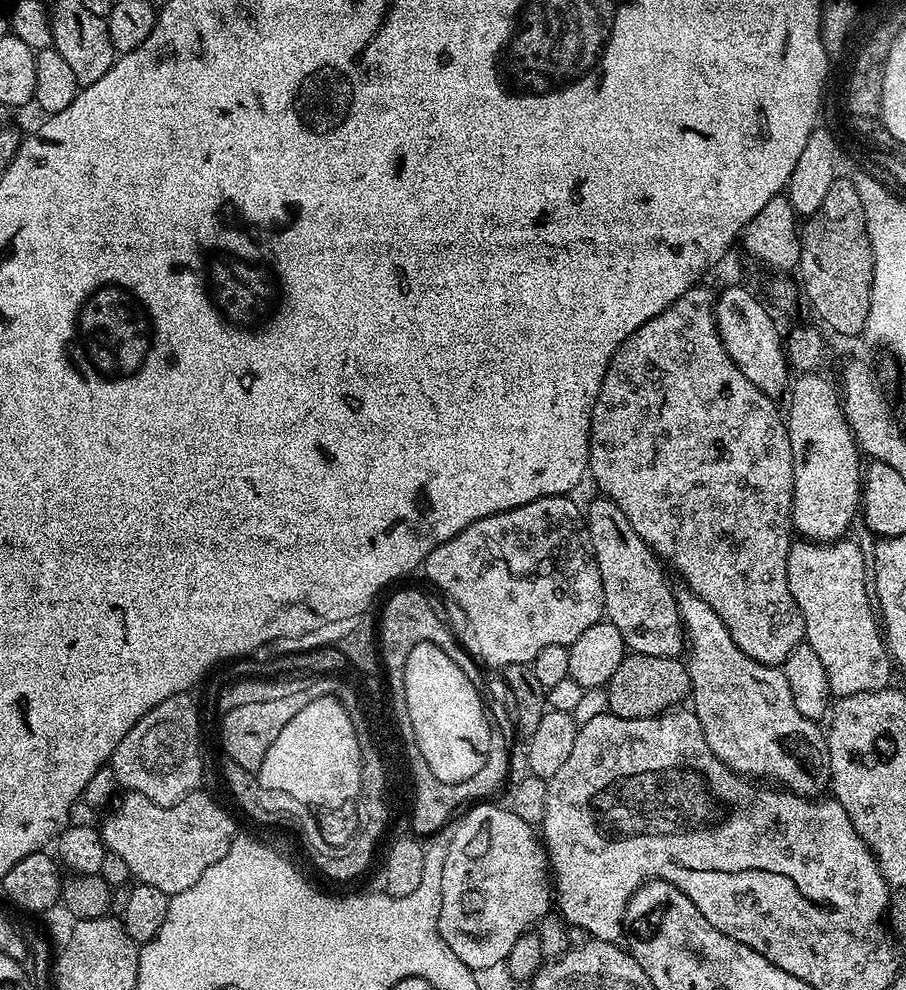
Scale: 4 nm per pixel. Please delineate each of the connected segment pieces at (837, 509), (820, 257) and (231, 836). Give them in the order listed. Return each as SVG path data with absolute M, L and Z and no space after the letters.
M800 374L787 393L786 423L792 465L792 527L803 539L830 544L845 539L862 504L862 453L847 422L841 393L820 374Z
M837 178L830 186L822 206L802 224L800 242L800 262L798 273L804 283L804 296L816 316L828 328L833 328L840 336L860 336L866 326L866 318L870 314L870 294L874 278L874 254L872 239L866 230L866 210L862 210L862 202L858 198L858 190L854 190L851 179Z
M204 790L191 792L171 808L158 806L137 792L125 791L123 795L119 797L120 805L119 800L115 805L116 813L99 825L105 849L130 866L133 881L154 886L168 897L190 890L230 850L238 835L231 814L212 801Z

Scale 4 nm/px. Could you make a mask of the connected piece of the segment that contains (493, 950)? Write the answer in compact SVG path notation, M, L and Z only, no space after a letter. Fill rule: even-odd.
M492 802L477 803L464 813L464 821L457 826L452 841L446 844L446 858L442 866L440 933L446 946L450 946L450 950L454 950L468 968L481 970L492 968L495 964L503 965L514 942L518 942L524 932L535 929L549 915L554 904L554 888L550 883L548 853L533 825L522 822L522 818L506 806L495 808Z

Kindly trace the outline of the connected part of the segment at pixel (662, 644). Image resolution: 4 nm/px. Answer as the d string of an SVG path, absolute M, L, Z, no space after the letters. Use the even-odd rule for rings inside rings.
M597 497L588 508L586 506L586 519L602 577L605 619L622 634L625 647L631 653L677 659L686 642L684 627L675 591L670 588L662 572L661 561L638 537L617 504L608 497Z

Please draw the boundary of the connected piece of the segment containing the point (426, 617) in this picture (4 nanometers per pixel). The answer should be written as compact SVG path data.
M400 588L378 612L378 647L382 672L389 681L404 677L406 658L419 644L433 644L449 654L455 653L456 640L448 633L444 620L432 609L432 604L416 588Z

